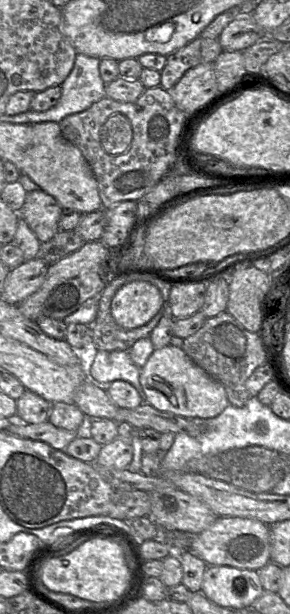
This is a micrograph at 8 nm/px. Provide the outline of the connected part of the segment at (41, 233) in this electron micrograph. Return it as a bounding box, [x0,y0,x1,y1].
[17,190,63,243]

